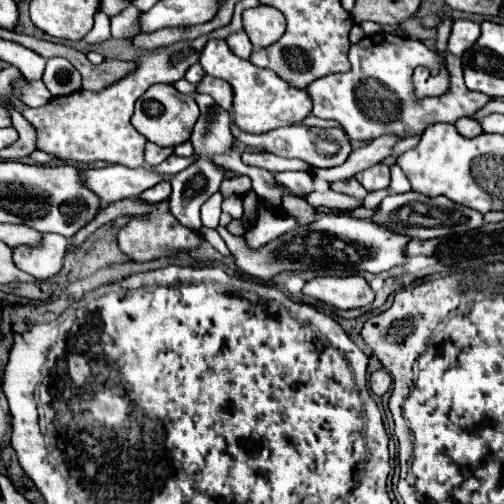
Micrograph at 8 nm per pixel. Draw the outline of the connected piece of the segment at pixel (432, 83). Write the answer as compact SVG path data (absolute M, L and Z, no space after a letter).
M425 66L415 68L413 84L415 84L417 96L441 96L449 88L445 72L439 72L437 76L433 76Z

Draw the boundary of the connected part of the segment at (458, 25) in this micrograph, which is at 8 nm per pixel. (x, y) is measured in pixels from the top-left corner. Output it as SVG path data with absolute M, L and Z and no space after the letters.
M455 20L453 28L451 28L451 36L449 36L449 44L447 50L455 56L463 56L479 38L479 24L471 22L471 20Z

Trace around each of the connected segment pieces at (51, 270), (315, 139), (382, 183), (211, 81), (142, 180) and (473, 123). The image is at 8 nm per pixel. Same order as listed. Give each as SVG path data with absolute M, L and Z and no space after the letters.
M48 233L41 248L17 246L13 250L13 262L23 272L35 276L37 280L47 280L55 276L63 266L63 256L67 250L65 236Z
M231 124L231 128L233 128L233 136L251 148L261 148L261 150L271 152L281 158L299 158L317 168L339 166L347 160L347 156L351 152L351 144L339 128L323 130L323 128L311 128L311 126L283 126L283 128L269 130L265 134L245 134L235 124Z
M375 164L373 168L367 168L365 172L359 172L355 176L369 192L383 190L389 186L389 166L387 164Z
M205 76L197 84L197 92L199 94L209 94L221 108L225 108L225 110L231 112L231 100L233 100L233 96L231 96L231 86L225 80Z
M107 166L101 170L87 168L81 172L83 184L97 194L99 202L103 206L125 200L125 198L137 198L147 188L155 186L157 182L165 180L163 176L157 176L151 172L149 166L141 168L125 168L125 166Z
M461 118L461 120L455 122L455 126L457 126L459 134L467 136L467 138L475 138L475 136L479 136L483 132L479 120L475 120L475 118Z

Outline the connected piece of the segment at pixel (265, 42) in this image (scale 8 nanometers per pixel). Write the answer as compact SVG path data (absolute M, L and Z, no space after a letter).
M255 6L243 12L243 26L255 50L271 46L285 32L285 16L273 6Z

